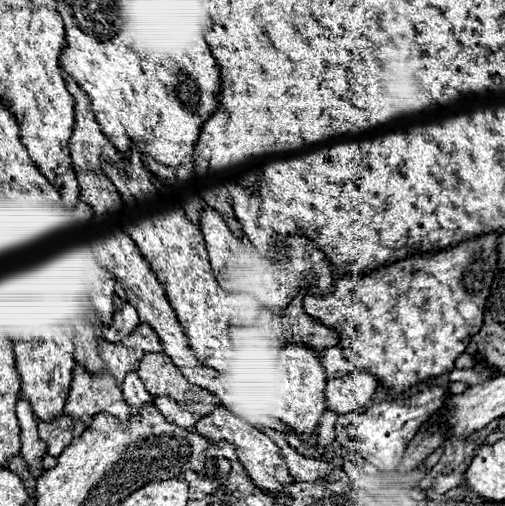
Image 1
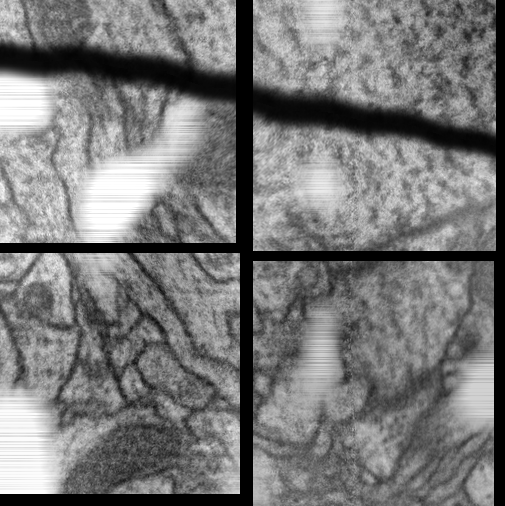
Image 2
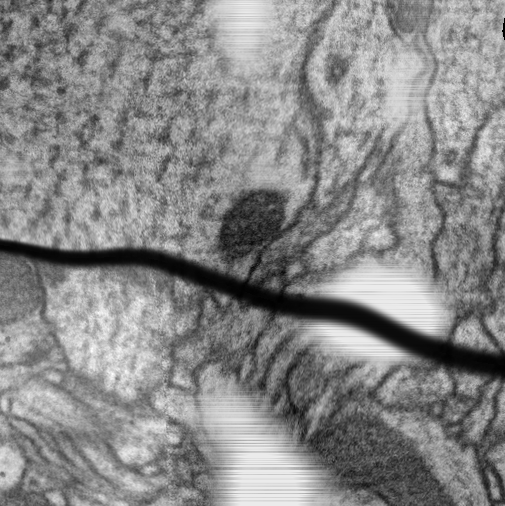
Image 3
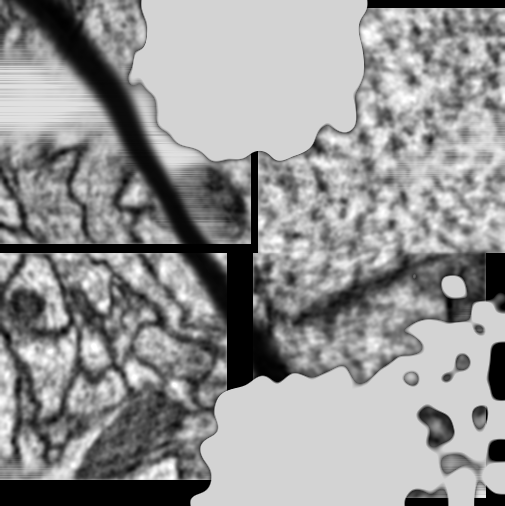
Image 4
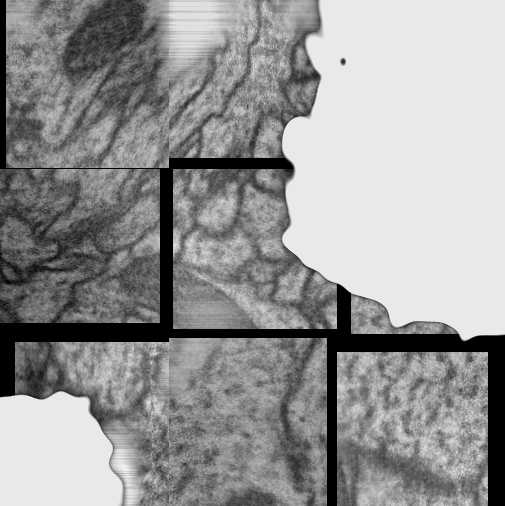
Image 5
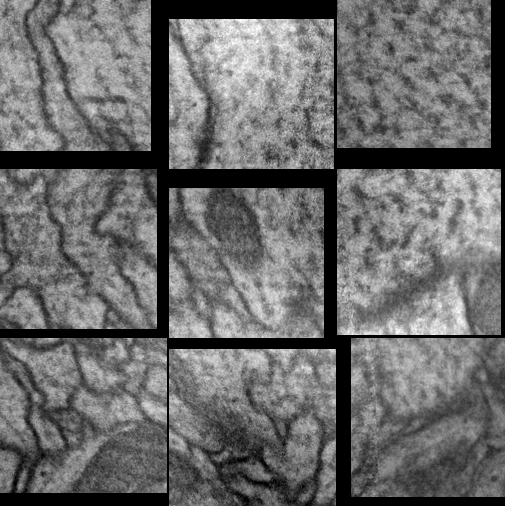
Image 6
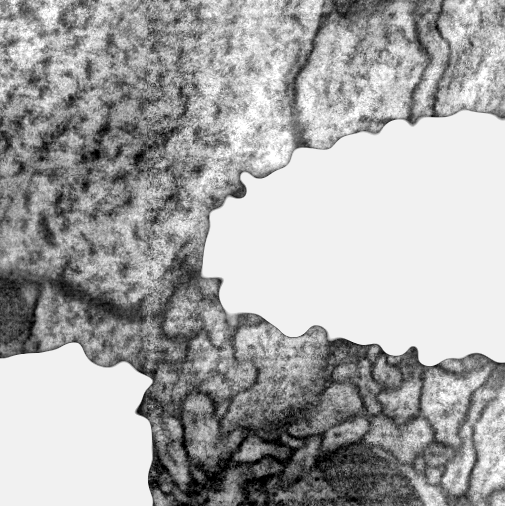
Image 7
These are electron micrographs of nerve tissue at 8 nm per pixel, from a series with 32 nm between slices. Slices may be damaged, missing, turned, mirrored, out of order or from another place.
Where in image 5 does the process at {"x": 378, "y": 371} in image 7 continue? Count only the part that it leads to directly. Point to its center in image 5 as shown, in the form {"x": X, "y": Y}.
{"x": 200, "y": 188}

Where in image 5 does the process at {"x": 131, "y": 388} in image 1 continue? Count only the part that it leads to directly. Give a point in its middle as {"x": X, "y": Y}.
{"x": 155, "y": 242}

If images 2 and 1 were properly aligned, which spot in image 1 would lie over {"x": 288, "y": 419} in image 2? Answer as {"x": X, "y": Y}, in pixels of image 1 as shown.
{"x": 291, "y": 411}

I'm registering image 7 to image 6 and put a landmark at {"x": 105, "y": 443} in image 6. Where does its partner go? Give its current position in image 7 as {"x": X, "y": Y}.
{"x": 404, "y": 473}

